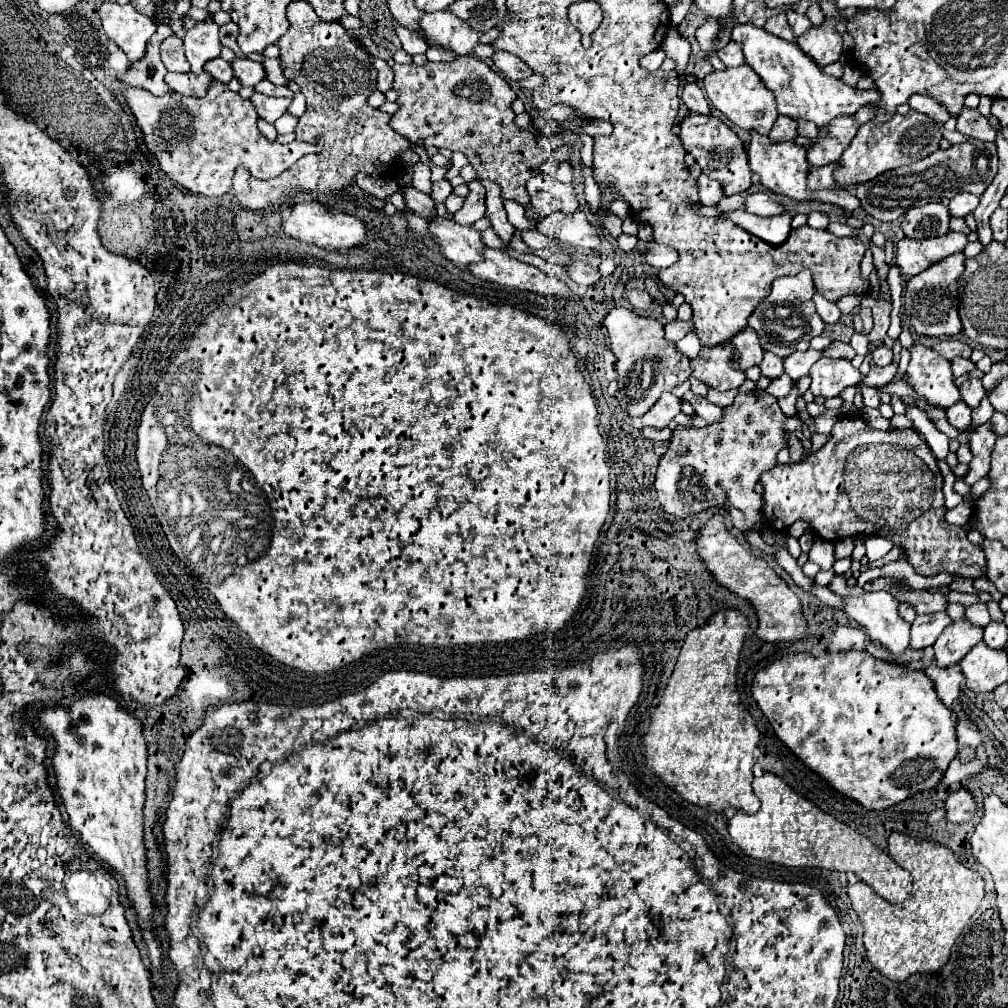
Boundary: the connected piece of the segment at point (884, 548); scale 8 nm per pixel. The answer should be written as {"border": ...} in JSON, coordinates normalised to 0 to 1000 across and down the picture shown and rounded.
{"border":[[[873,531],[857,533],[857,539],[859,539],[859,545],[861,545],[859,547],[861,557],[869,557],[869,555],[877,553],[887,543],[887,539],[881,533],[873,533]]]}

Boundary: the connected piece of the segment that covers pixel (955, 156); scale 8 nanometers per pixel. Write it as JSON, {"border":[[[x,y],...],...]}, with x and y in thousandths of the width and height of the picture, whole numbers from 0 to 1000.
{"border":[[[976,140],[954,142],[944,144],[938,150],[929,150],[919,158],[885,168],[881,172],[875,172],[873,176],[867,176],[857,184],[851,184],[849,195],[853,197],[853,207],[859,213],[871,219],[887,219],[909,203],[944,197],[950,191],[964,191],[972,195],[984,182],[988,170],[990,170],[990,154],[986,142]]]}

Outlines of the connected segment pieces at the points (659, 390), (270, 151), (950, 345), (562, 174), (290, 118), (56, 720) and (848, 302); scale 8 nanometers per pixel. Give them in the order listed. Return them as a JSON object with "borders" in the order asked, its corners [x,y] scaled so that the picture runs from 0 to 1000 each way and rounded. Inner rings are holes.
{"borders":[[[[609,305],[599,316],[599,324],[603,326],[603,342],[611,352],[611,396],[615,404],[623,408],[625,416],[637,414],[659,388],[667,388],[685,374],[685,358],[669,346],[669,340],[659,336],[659,322],[653,316],[635,314],[625,307]]],[[[210,80],[202,96],[183,96],[179,92],[165,92],[161,96],[155,96],[137,86],[125,86],[121,88],[121,94],[125,98],[125,106],[135,116],[135,124],[143,132],[143,142],[147,150],[157,158],[159,168],[173,182],[177,182],[190,193],[200,193],[200,195],[222,193],[230,186],[230,176],[236,166],[242,166],[254,178],[270,178],[280,170],[284,170],[288,164],[292,164],[298,156],[306,152],[315,152],[319,144],[317,138],[313,138],[313,142],[302,142],[292,138],[286,144],[266,140],[254,126],[256,116],[254,116],[254,108],[250,108],[250,102],[240,98],[236,92],[230,92],[218,80]]],[[[937,336],[937,338],[929,340],[925,346],[940,358],[944,358],[950,352],[952,354],[962,354],[962,350],[964,350],[964,344],[956,338],[950,338],[950,336]]],[[[564,160],[557,162],[552,170],[551,177],[559,182],[566,181],[569,169]]],[[[284,112],[282,116],[278,116],[278,118],[272,122],[272,126],[274,126],[274,130],[276,130],[276,132],[280,132],[280,130],[292,130],[294,122],[296,122],[296,116],[292,116],[292,114]]],[[[103,688],[77,689],[69,701],[44,703],[38,707],[40,717],[50,725],[58,737],[54,747],[54,763],[58,773],[58,787],[65,799],[69,818],[79,826],[81,834],[87,836],[93,846],[97,846],[115,866],[121,868],[125,876],[125,892],[133,900],[137,910],[137,920],[141,924],[141,934],[147,939],[147,949],[153,961],[161,963],[161,932],[153,926],[153,906],[155,896],[149,886],[147,876],[147,850],[143,840],[143,795],[145,795],[145,735],[141,731],[139,715],[117,701],[115,691]]],[[[851,293],[837,294],[830,300],[830,304],[835,312],[842,312],[848,305],[852,304],[855,296]]]]}

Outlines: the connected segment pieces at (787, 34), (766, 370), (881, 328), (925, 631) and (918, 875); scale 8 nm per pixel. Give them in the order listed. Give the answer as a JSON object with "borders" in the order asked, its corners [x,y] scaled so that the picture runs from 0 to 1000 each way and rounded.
{"borders":[[[[776,13],[764,17],[764,19],[760,21],[758,29],[760,29],[762,33],[770,35],[770,37],[776,37],[778,41],[788,41],[788,37],[786,37],[786,29],[782,29],[782,21],[776,19]]],[[[758,350],[758,356],[756,356],[756,360],[754,360],[754,368],[756,368],[756,372],[762,374],[762,376],[774,374],[774,372],[778,370],[774,354],[770,354],[768,350]]],[[[869,297],[869,303],[865,305],[867,324],[861,330],[863,338],[871,338],[871,336],[879,334],[879,328],[883,324],[883,309],[885,309],[885,303],[881,303],[877,297]]],[[[933,606],[923,610],[911,610],[905,618],[905,630],[903,630],[903,644],[917,644],[929,636],[929,632],[937,626],[938,620],[942,620],[944,614]]],[[[897,826],[883,828],[883,850],[895,862],[901,862],[907,870],[905,886],[899,892],[899,898],[895,898],[895,896],[885,898],[885,896],[877,894],[855,874],[841,880],[841,890],[843,890],[845,902],[849,904],[853,916],[857,920],[855,934],[859,939],[861,953],[877,969],[893,975],[893,973],[899,973],[907,965],[927,965],[938,957],[938,953],[942,951],[942,941],[944,941],[946,934],[950,932],[950,928],[954,926],[960,912],[966,908],[966,904],[970,902],[970,896],[976,890],[976,874],[968,864],[956,860],[940,840],[935,840],[931,836],[925,836],[925,834],[911,834],[911,832],[897,828]]]]}

